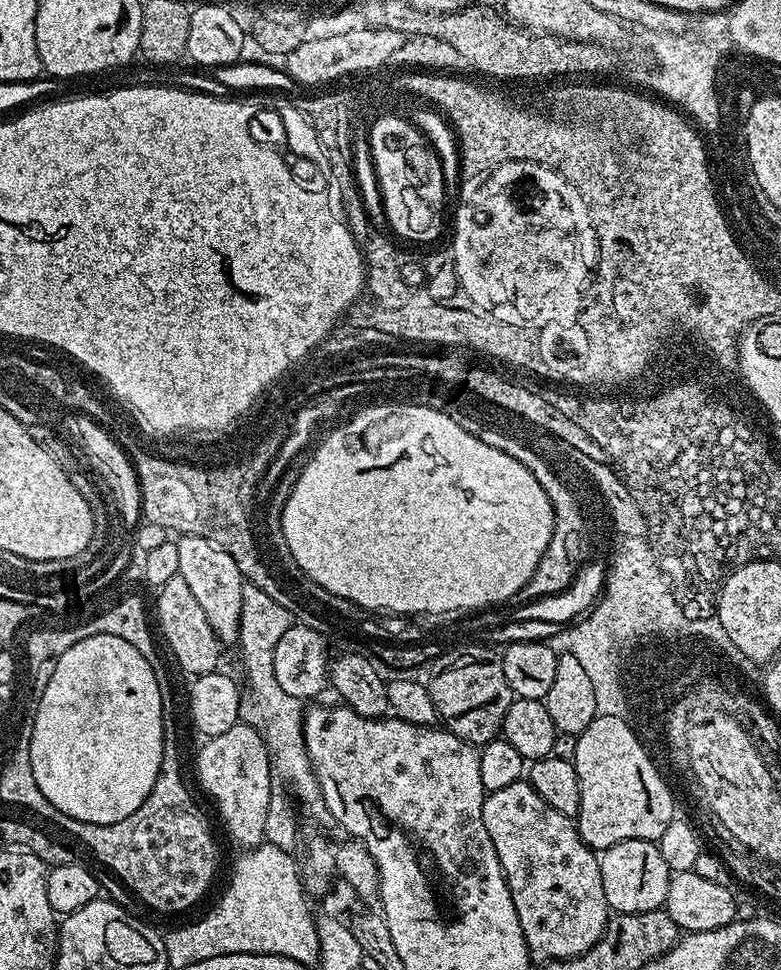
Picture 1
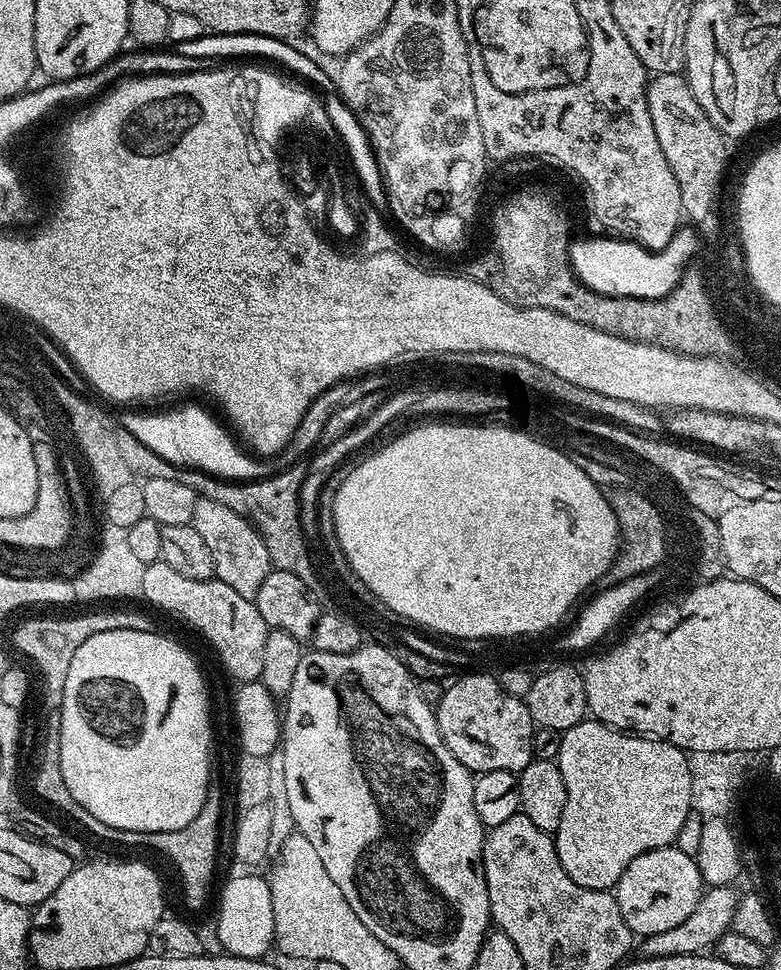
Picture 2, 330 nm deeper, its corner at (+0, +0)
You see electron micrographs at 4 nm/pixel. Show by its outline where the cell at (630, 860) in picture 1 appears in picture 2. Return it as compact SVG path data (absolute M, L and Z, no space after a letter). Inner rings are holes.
M669 846L638 854L638 858L626 866L622 878L616 883L614 895L628 929L643 938L650 934L662 934L662 930L670 930L685 918L690 918L705 888L695 859Z

